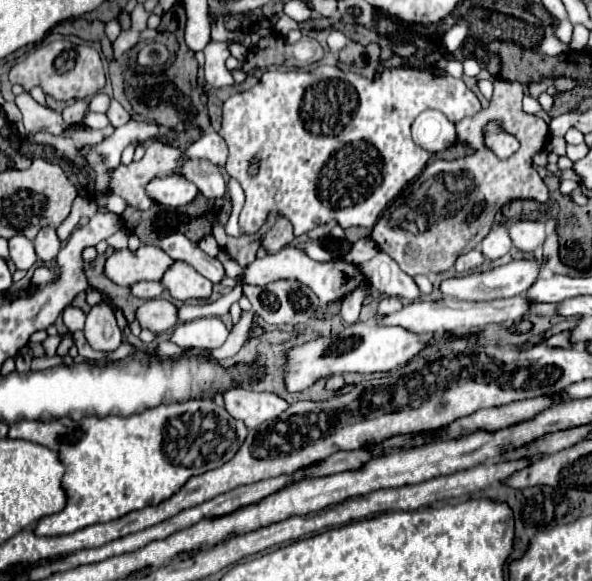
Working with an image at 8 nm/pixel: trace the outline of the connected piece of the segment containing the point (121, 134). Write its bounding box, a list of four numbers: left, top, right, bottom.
[79,120,159,208]

